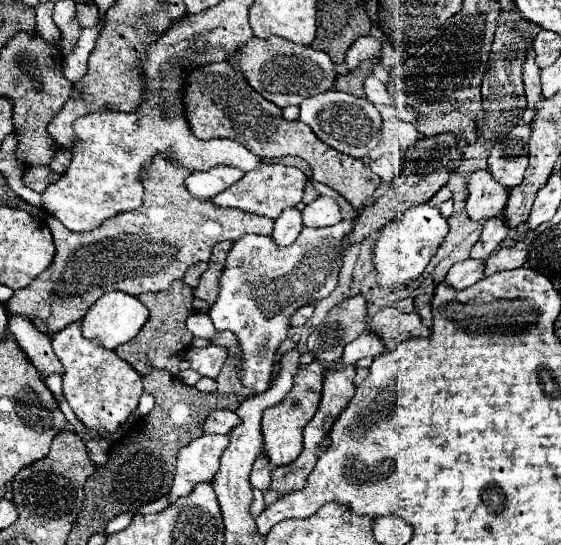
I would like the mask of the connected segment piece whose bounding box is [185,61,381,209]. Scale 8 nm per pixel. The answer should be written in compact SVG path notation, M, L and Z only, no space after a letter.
M229 61L213 63L193 71L185 83L185 105L187 119L195 137L227 137L235 141L241 137L241 145L261 159L285 155L301 157L311 165L313 181L333 187L355 209L361 209L365 201L373 197L373 193L381 185L381 179L367 165L363 165L363 161L329 149L329 145L321 143L321 139L313 135L309 125L301 121L287 121L283 117L283 109L279 109L275 103L269 103L265 97L261 97L261 93L253 91L245 75L241 75L241 71L237 71Z

